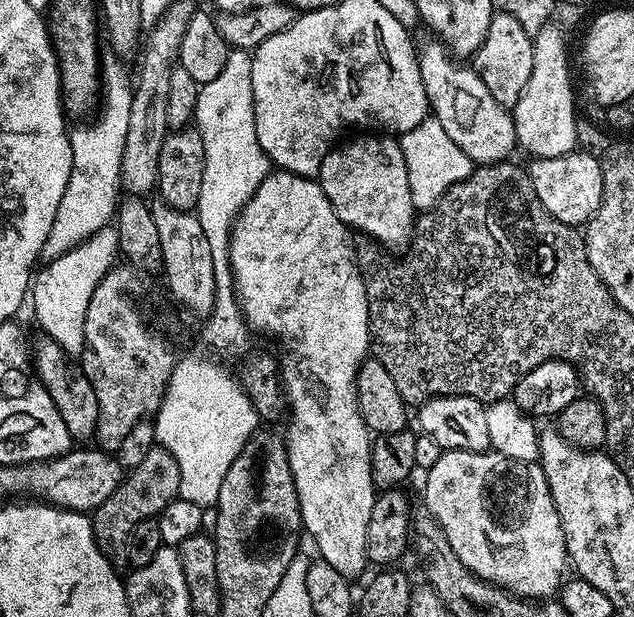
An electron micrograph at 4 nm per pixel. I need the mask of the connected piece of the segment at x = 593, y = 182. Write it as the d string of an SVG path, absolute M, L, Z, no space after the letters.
M578 149L563 157L533 159L530 164L527 167L529 180L531 185L535 185L535 193L539 201L543 201L543 209L547 209L551 217L572 227L580 228L588 223L603 201L601 159Z

